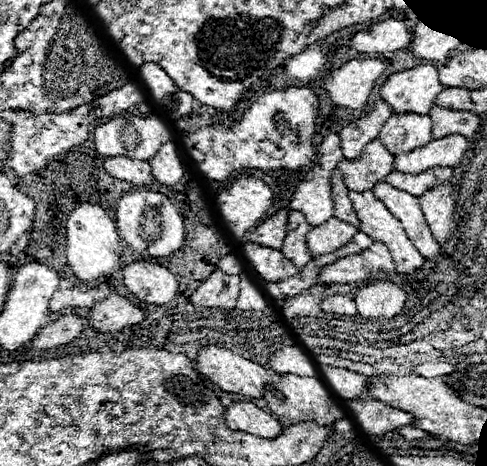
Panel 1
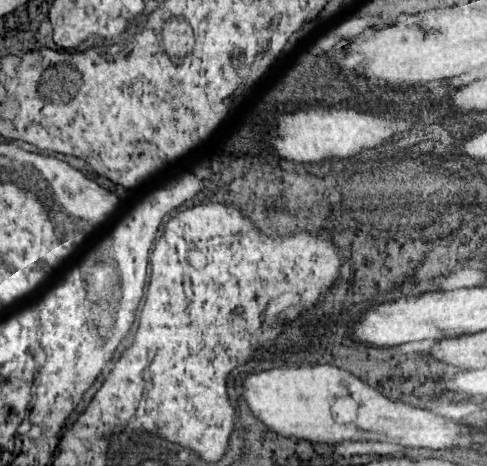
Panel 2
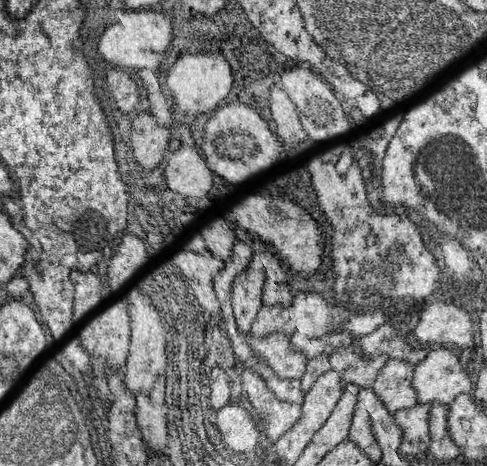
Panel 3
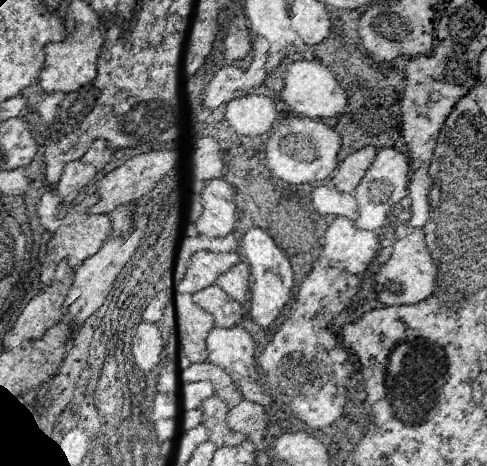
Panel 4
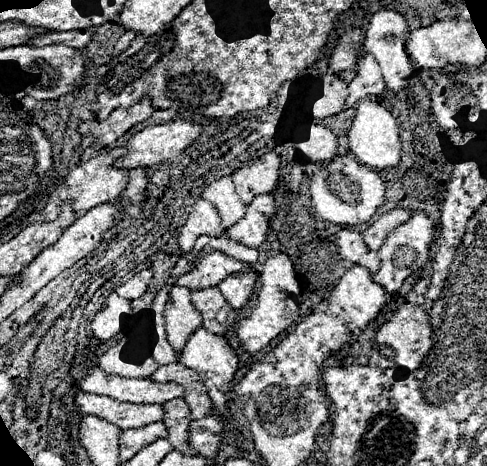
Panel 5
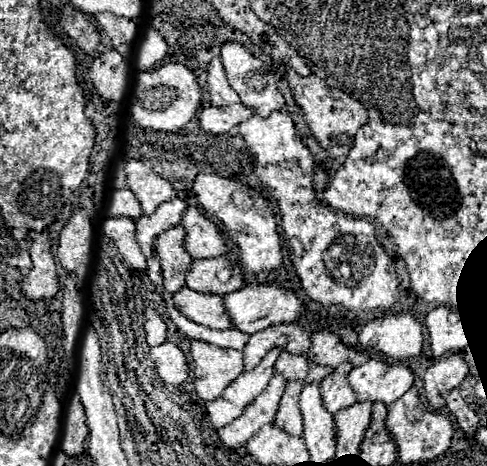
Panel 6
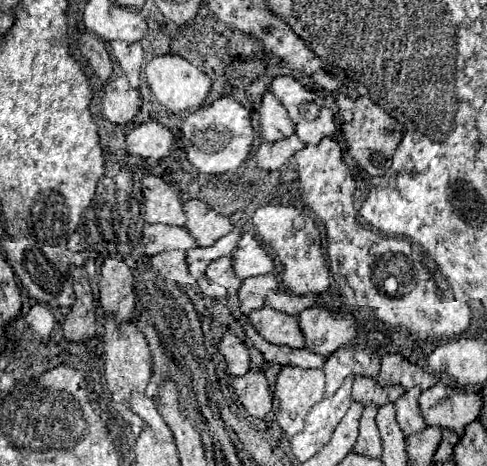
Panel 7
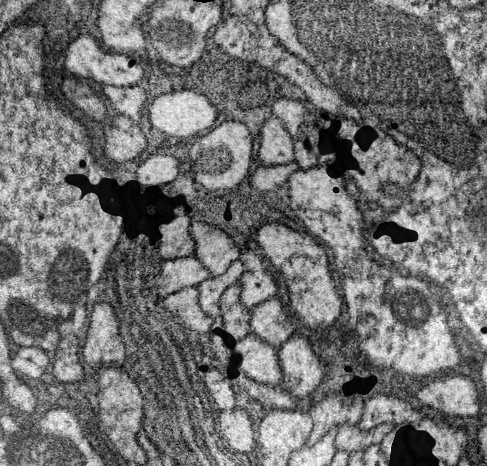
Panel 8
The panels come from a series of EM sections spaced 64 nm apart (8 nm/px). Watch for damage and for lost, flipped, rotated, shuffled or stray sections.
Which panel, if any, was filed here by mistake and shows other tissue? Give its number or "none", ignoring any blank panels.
2

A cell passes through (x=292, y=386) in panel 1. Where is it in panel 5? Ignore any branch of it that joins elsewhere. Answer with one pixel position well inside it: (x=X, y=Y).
(x=86, y=185)

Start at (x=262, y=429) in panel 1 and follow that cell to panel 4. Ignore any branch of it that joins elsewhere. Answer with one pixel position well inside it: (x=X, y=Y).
(x=77, y=174)

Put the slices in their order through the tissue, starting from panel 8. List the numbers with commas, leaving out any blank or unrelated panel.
8, 7, 6, 5, 4, 3, 1

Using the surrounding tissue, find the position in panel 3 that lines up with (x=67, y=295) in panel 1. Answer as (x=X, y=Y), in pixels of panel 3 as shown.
(x=157, y=65)

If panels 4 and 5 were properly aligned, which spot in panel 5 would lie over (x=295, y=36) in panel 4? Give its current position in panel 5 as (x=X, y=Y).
(x=381, y=85)

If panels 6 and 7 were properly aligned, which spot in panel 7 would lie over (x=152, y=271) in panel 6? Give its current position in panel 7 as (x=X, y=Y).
(x=236, y=296)

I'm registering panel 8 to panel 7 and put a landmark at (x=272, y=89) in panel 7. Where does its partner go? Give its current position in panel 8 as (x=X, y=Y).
(x=278, y=109)

